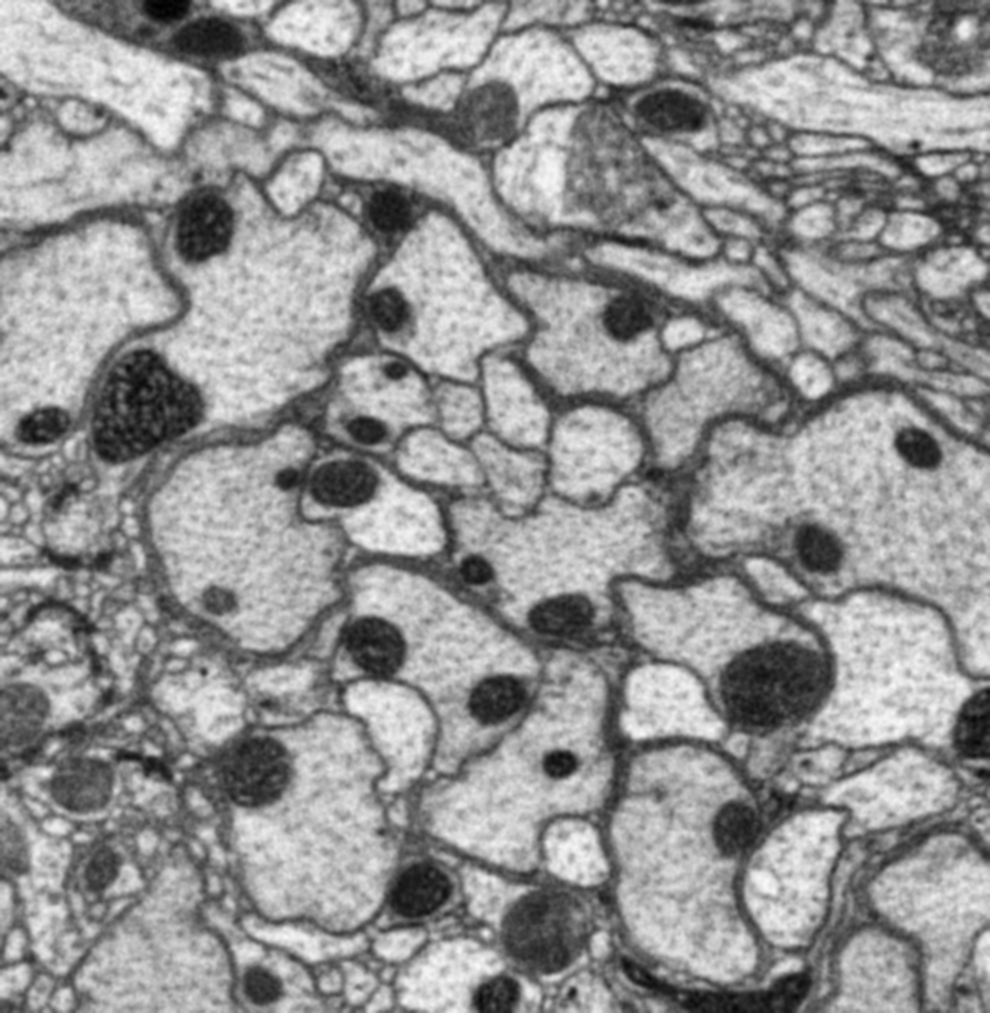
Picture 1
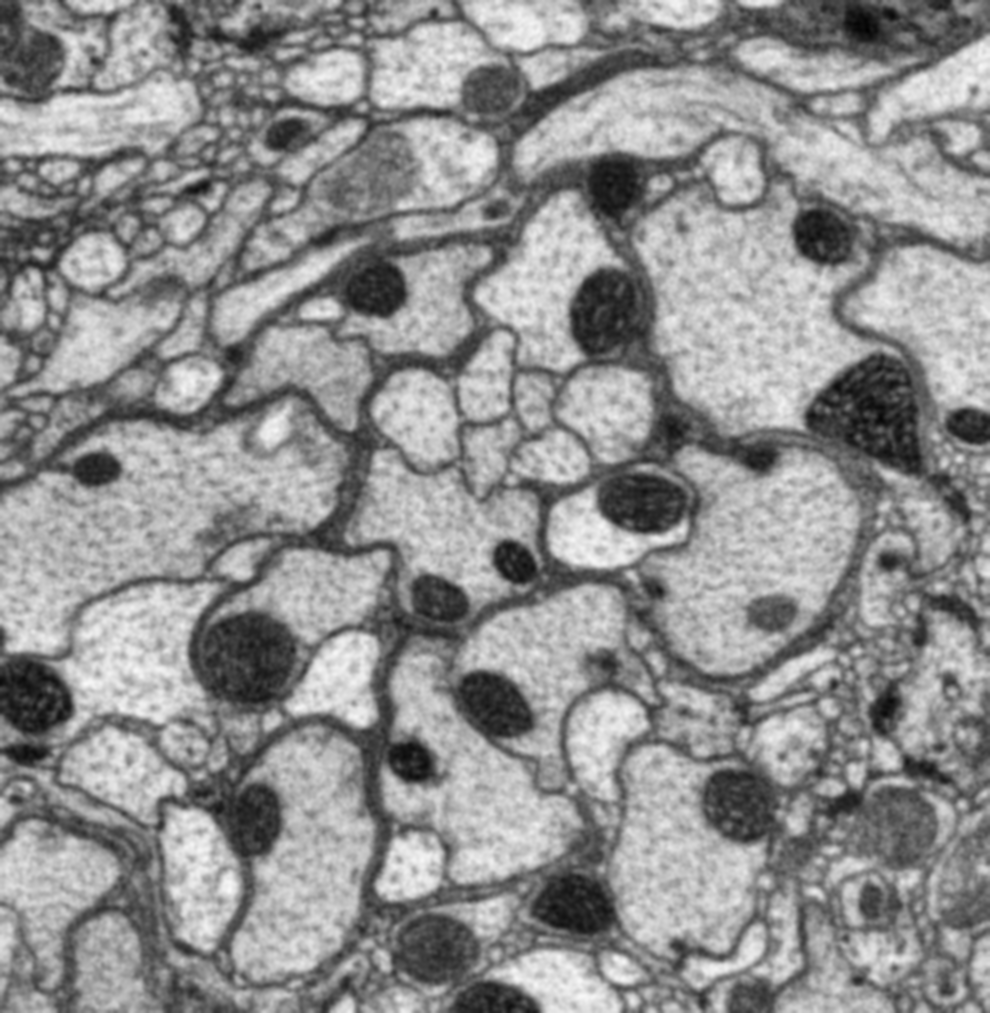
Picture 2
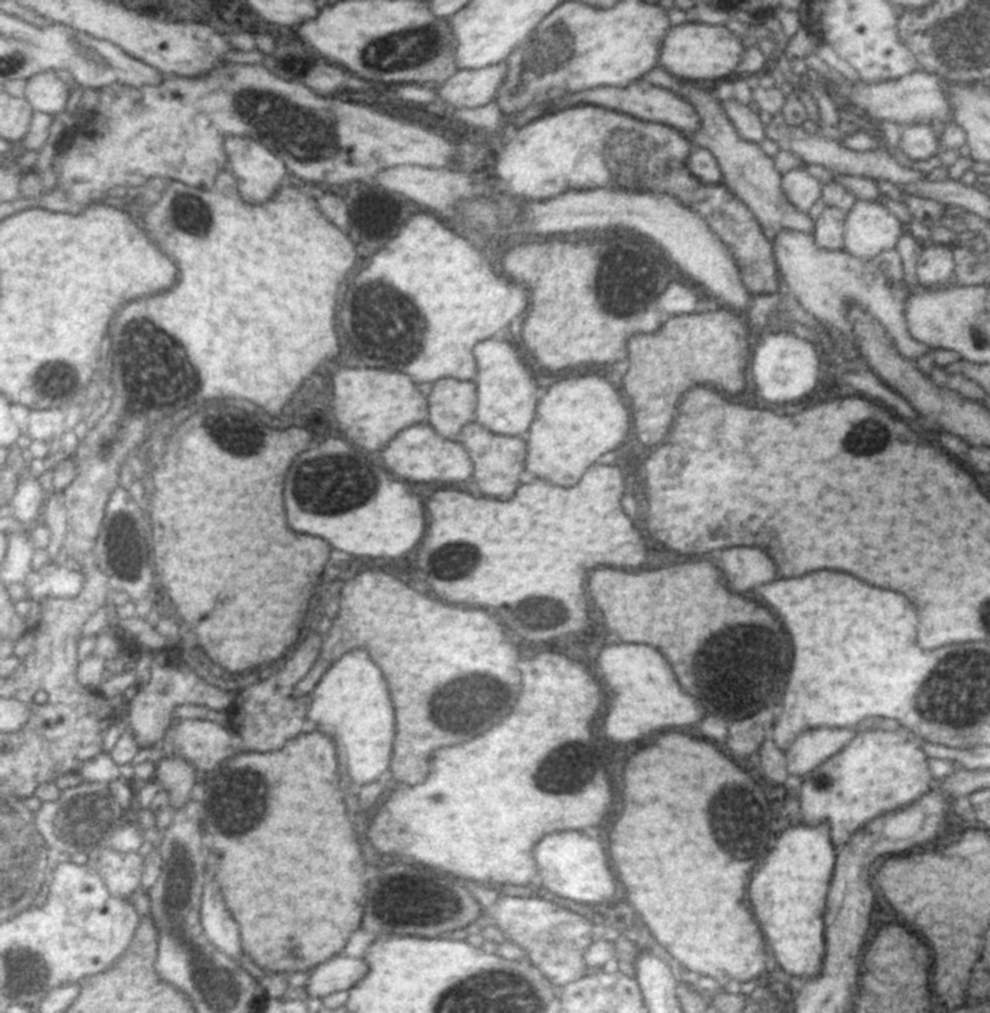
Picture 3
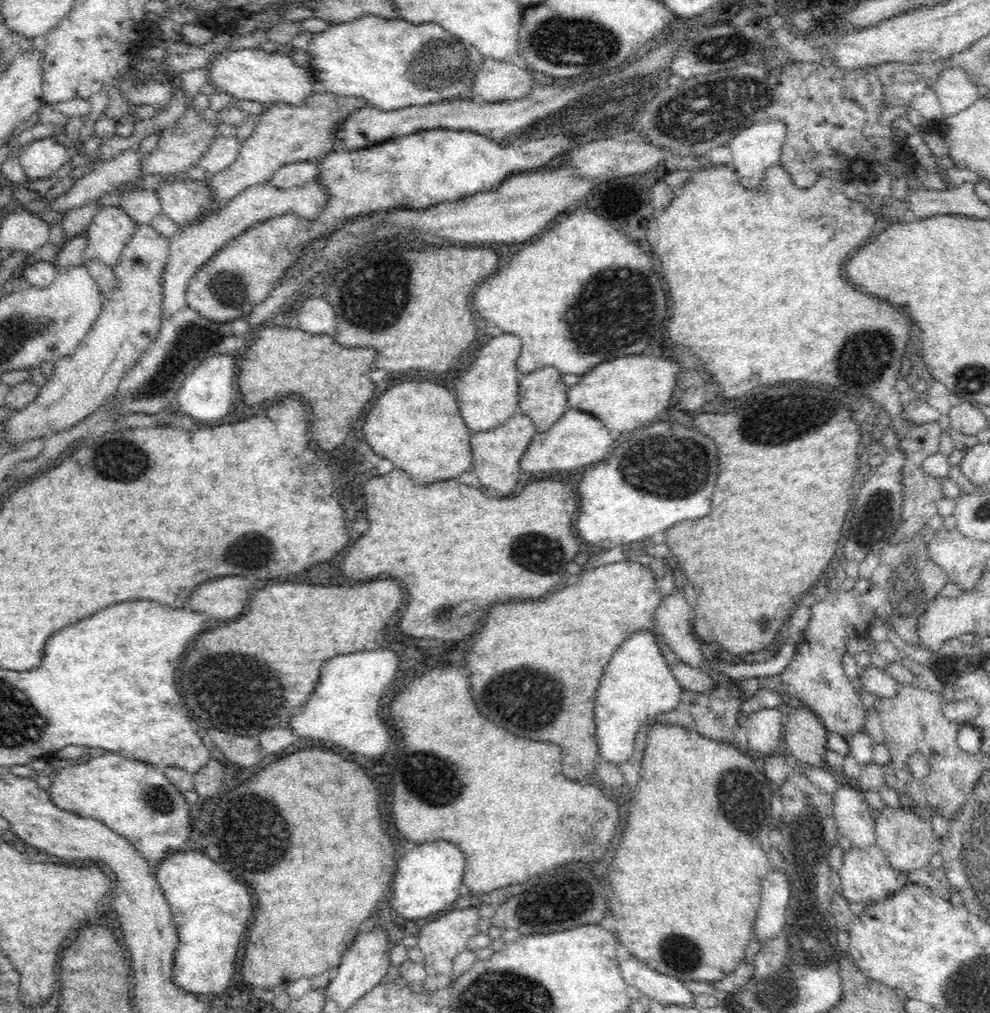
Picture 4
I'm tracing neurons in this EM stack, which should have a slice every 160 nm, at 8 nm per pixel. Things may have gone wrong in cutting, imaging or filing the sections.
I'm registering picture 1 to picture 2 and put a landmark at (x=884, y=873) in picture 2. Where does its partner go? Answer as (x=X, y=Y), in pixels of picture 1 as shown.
(x=96, y=829)

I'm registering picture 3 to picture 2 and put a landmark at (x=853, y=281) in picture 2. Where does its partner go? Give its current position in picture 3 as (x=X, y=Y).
(x=169, y=249)

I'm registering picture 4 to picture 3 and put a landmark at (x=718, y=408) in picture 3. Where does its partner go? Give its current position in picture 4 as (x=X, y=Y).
(x=264, y=426)

